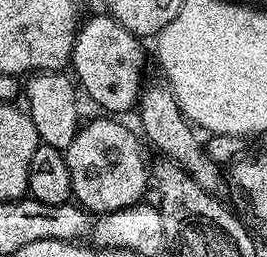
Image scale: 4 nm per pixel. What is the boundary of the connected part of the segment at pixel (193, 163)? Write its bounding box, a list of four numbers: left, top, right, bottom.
[136,85,222,192]

